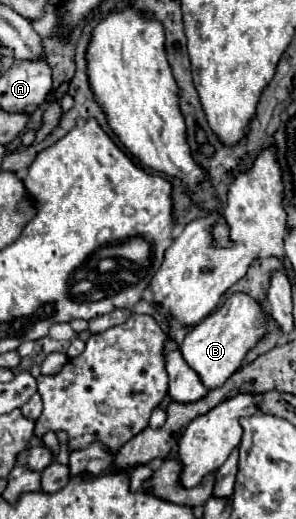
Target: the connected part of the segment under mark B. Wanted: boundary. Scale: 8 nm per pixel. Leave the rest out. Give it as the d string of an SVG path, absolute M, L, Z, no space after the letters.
M233 292L225 304L203 318L183 340L181 352L185 362L199 374L205 388L217 388L223 386L223 382L241 366L247 352L255 348L271 328L271 318L263 310L263 306L253 300L245 292Z

